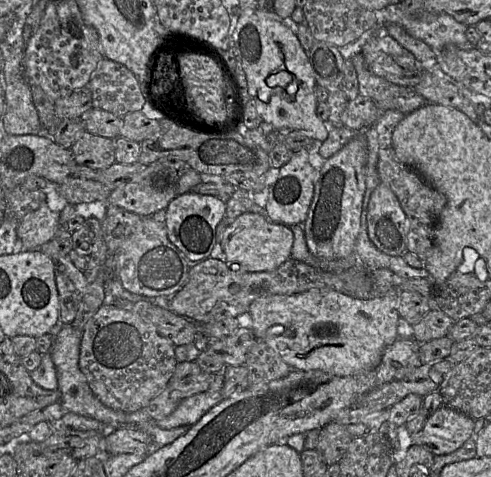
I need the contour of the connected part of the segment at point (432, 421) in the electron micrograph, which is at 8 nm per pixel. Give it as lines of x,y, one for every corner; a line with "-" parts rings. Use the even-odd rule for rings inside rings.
442,405
427,418
421,430
421,443
434,455
446,455
471,437
474,426
472,417

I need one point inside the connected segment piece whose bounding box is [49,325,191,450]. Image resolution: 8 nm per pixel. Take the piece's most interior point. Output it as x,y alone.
76,396

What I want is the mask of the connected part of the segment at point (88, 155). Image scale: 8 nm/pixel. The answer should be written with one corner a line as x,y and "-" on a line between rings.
86,131
70,150
77,165
93,170
106,169
116,162
114,140
93,135

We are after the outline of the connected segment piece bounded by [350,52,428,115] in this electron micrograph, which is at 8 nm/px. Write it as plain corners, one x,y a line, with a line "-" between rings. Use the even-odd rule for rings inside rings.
355,52
350,57
357,73
359,94
371,98
380,112
398,110
406,115
428,103
414,87
400,86
373,74
361,52

